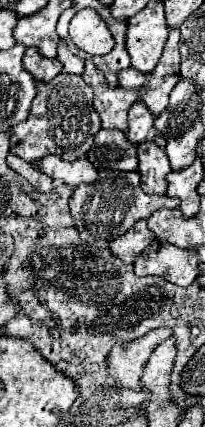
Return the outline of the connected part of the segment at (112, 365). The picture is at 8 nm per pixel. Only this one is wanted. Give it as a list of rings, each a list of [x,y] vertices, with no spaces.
[[[158,328],[138,340],[118,344],[110,350],[110,354],[106,356],[106,368],[120,382],[118,410],[126,410],[128,406],[140,406],[146,400],[146,394],[140,390],[142,368],[154,348],[168,336],[172,336],[170,328]]]

